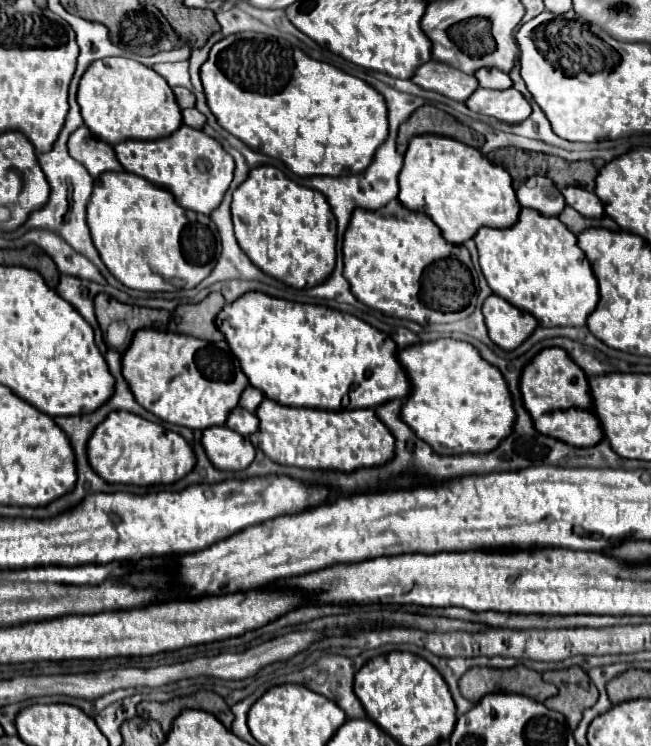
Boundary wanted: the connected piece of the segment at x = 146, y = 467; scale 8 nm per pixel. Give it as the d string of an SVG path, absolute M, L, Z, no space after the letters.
M113 411L107 415L89 439L87 455L89 465L107 483L169 485L183 479L191 467L195 467L195 453L181 435L127 411Z

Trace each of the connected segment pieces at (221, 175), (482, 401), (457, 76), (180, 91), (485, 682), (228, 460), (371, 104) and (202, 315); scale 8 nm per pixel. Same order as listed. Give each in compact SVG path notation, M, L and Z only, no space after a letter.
M181 125L175 133L157 141L123 141L115 145L115 153L125 171L167 189L183 209L203 215L209 215L219 207L229 183L233 181L233 157L219 141L187 125Z
M437 339L401 349L399 361L413 387L401 409L401 417L439 455L489 453L513 431L515 409L507 381L473 345L455 339Z
M433 59L423 63L421 67L417 67L411 81L415 85L419 85L421 89L441 93L455 101L469 99L469 95L479 87L479 83L473 75L467 75L463 71L457 71L449 65L433 61Z
M173 87L173 93L177 97L177 103L181 109L187 109L187 107L195 107L195 95L185 89L185 87Z
M515 665L511 669L489 669L473 667L459 679L459 689L465 699L477 703L483 695L489 693L519 693L535 701L545 701L557 695L557 687L545 683L541 673L527 669L525 665Z
M209 427L201 439L207 457L221 471L243 471L255 459L255 447L229 427Z
M237 33L221 39L201 65L201 81L217 123L249 149L283 161L297 177L363 173L389 133L381 93L271 35Z
M211 293L197 305L179 305L171 317L171 331L195 335L205 341L221 341L223 333L215 327L215 317L223 309L225 299L221 293Z

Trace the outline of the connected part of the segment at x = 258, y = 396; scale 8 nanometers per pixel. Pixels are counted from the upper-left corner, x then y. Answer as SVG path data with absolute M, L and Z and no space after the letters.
M249 385L249 387L247 387L245 391L243 391L243 395L241 395L241 401L239 401L239 405L241 405L241 407L245 407L247 411L255 413L261 401L263 401L263 393L261 393L259 389L255 389L255 387L251 387L251 385Z

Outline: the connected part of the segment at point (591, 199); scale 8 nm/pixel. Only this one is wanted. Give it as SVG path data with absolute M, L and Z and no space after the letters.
M565 187L563 197L569 207L579 211L583 217L601 217L603 215L603 205L595 193L589 193L581 187Z

